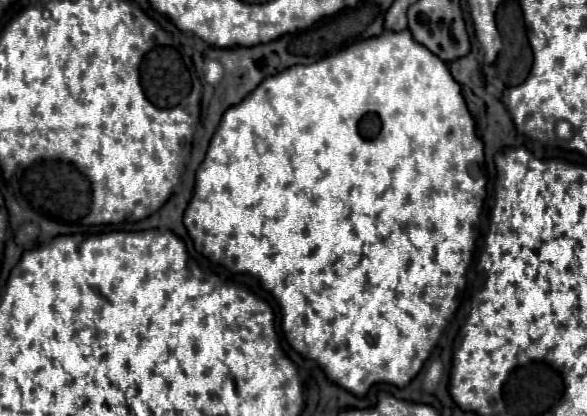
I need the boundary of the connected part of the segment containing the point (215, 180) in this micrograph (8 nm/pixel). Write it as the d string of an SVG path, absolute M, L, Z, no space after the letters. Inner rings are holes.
M410 30L384 32L314 64L296 64L276 76L268 76L240 104L230 106L224 112L222 122L210 140L208 154L196 172L196 188L184 212L184 226L188 228L198 252L228 266L232 272L242 272L242 268L246 268L262 280L262 286L272 292L282 306L282 330L290 346L302 356L316 360L326 376L338 386L356 396L364 396L376 382L390 382L402 388L420 372L432 346L440 340L444 326L458 306L458 286L462 284L472 260L480 210L486 198L486 174L482 162L484 144L476 136L474 118L466 110L460 84L452 78L448 64L436 58L426 46L420 46ZM394 370L400 370L400 376L392 374Z

